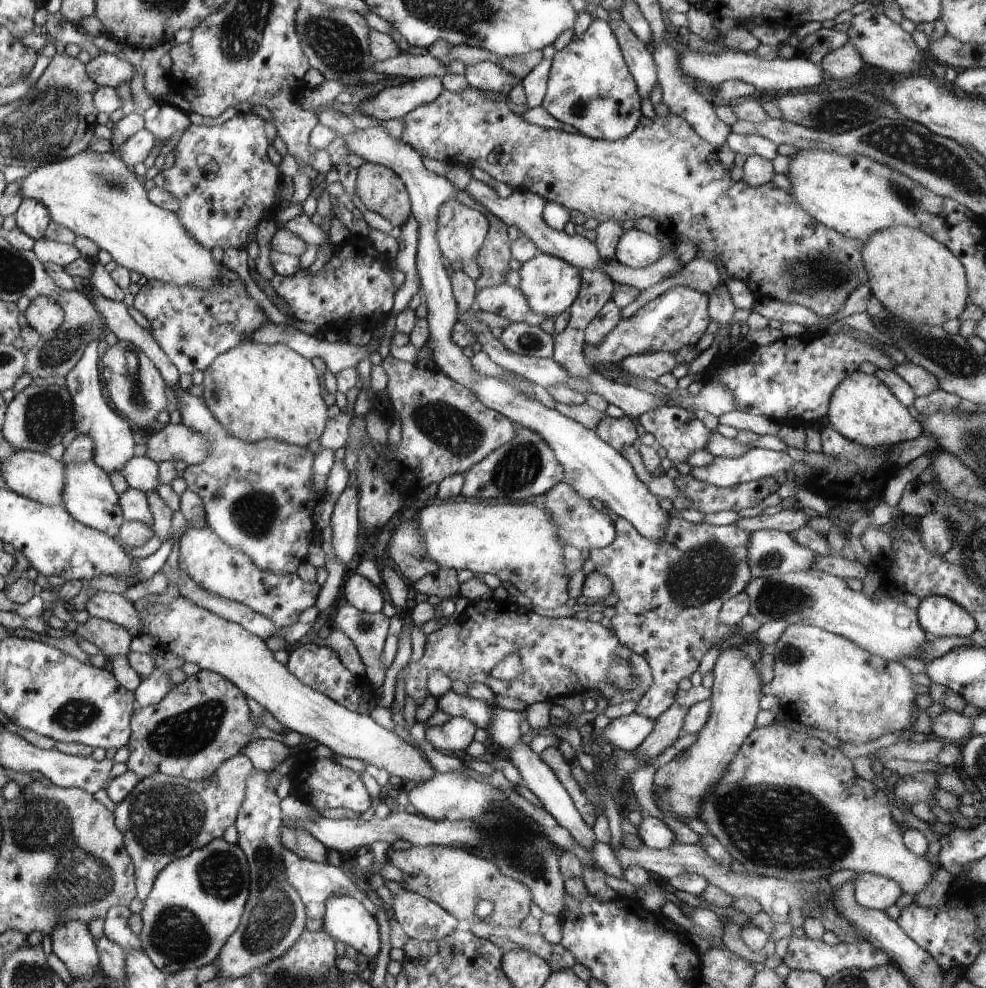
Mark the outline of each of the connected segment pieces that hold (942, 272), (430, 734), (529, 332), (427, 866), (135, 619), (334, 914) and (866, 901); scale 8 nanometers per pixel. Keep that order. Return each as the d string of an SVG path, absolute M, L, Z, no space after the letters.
M898 225L879 230L863 244L873 296L905 323L932 327L959 318L968 304L969 288L960 259L944 243L924 231Z
M450 717L442 725L429 727L425 730L426 739L435 749L448 750L466 750L467 746L474 740L478 727L470 719L459 717Z
M510 323L499 338L502 344L516 354L525 357L548 357L553 355L553 335L544 331L540 325L532 326L526 323Z
M412 845L408 849L389 849L386 862L398 866L403 872L405 889L440 905L461 923L476 918L476 906L482 900L493 904L493 911L484 921L494 926L518 928L530 915L531 892L519 880L502 874L499 866L466 852L466 848L452 845Z
M100 591L94 593L86 604L91 617L104 619L128 629L135 637L143 634L144 625L138 611L122 594Z
M354 897L334 898L325 904L324 930L335 940L350 944L368 958L380 952L382 938L376 917Z
M858 873L854 882L855 899L860 906L875 911L886 910L902 896L903 890L896 880L875 875L874 873Z

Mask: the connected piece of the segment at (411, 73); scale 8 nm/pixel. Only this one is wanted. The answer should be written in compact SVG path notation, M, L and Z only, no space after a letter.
M400 53L397 57L378 61L374 71L384 73L389 77L404 76L409 80L436 77L442 80L446 74L465 74L465 63L453 60L444 62L433 54L413 55Z

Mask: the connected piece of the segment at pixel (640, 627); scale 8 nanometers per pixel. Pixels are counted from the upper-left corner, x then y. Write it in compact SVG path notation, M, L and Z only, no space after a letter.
M672 512L672 514L670 516L670 522L668 522L668 524L666 526L665 537L663 538L663 541L661 543L659 543L658 541L653 541L651 538L648 538L645 535L643 535L637 529L637 527L635 527L633 525L633 523L628 522L626 519L623 519L622 517L617 517L615 519L615 521L617 522L617 524L616 524L616 526L617 526L617 540L612 542L612 544L609 544L607 547L604 547L601 549L592 549L590 552L590 556L591 556L591 559L597 564L596 570L598 572L604 573L605 575L608 575L611 578L612 590L613 590L612 593L618 594L619 600L613 606L613 608L615 609L617 614L616 614L616 616L614 616L614 618L612 618L612 625L614 626L614 628L612 630L614 630L617 633L618 638L620 638L621 641L623 643L625 643L626 646L629 646L633 651L637 652L639 655L642 655L645 659L647 659L649 661L649 666L652 668L652 671L653 671L653 684L652 684L652 686L650 686L650 689L642 695L642 698L640 698L640 700L638 701L638 705L637 705L634 712L639 712L640 714L643 714L644 716L647 716L647 717L650 717L651 719L656 720L676 700L677 688L678 688L677 686L679 685L679 683L685 678L690 678L691 674L698 669L699 662L700 662L700 659L702 658L702 656L704 654L706 654L706 652L708 652L708 650L710 650L710 648L712 646L714 646L715 644L718 644L718 643L722 643L726 639L728 639L734 635L737 635L737 634L742 634L743 636L746 636L747 639L750 636L750 635L744 635L743 633L740 633L737 625L728 626L728 625L720 622L719 614L720 614L721 606L724 605L725 602L729 600L729 598L732 598L734 595L740 594L746 588L746 585L750 581L753 580L752 567L750 566L750 563L749 563L749 540L750 540L752 533L750 531L747 531L746 529L741 529L739 526L736 526L736 525L714 526L714 525L709 525L708 523L689 522L689 521L686 521L685 519L683 519L682 517L680 517L677 513Z

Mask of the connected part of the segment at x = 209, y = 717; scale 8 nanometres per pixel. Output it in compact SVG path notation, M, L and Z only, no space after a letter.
M201 669L187 677L182 683L175 684L164 700L157 705L137 708L131 720L131 737L127 746L129 757L126 760L128 771L139 778L156 773L171 777L184 777L189 781L206 780L213 777L229 758L238 756L240 750L252 740L254 722L250 720L250 708L246 704L244 692L236 688L225 676Z

